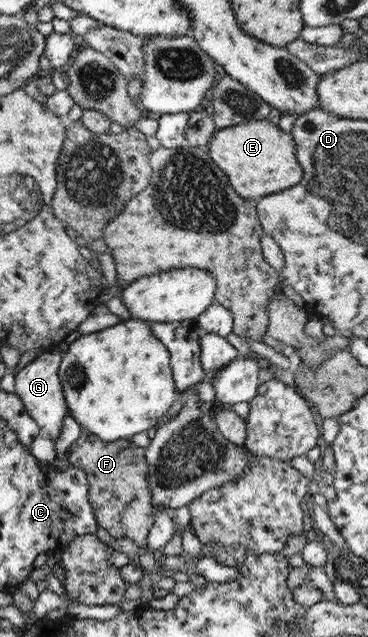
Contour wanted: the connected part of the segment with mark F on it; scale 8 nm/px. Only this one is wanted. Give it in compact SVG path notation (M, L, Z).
M84 428L80 433L79 438L67 449L66 459L69 466L85 472L87 498L96 522L113 539L127 537L140 550L144 550L147 545L147 532L152 526L152 505L146 481L148 466L144 449L123 439L100 441Z

